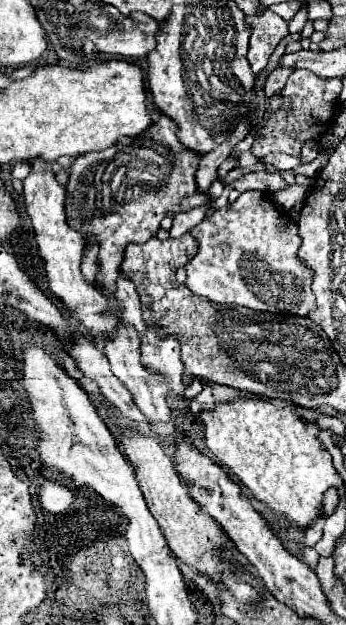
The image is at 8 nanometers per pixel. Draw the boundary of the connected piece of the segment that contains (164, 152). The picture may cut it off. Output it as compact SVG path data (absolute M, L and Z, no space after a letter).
M162 115L148 131L134 139L122 139L114 147L80 155L74 161L66 185L66 215L76 231L84 237L92 233L98 239L98 259L102 263L98 279L106 283L106 291L116 291L118 267L128 243L146 243L146 239L156 235L164 217L174 217L180 211L208 203L210 195L198 191L196 185L200 157L180 143L176 123Z

